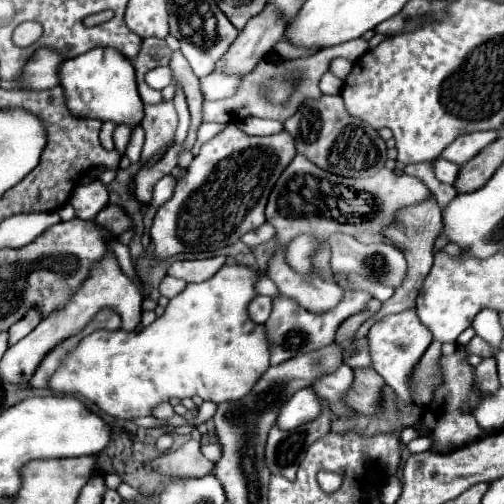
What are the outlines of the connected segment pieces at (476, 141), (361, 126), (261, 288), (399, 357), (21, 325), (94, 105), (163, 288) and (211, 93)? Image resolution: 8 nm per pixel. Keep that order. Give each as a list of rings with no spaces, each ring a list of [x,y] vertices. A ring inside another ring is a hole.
[[[477,131],[477,133],[459,135],[451,145],[445,147],[440,157],[457,165],[463,165],[499,137],[501,137],[501,133],[497,133],[497,131]]]
[[[321,95],[319,99],[305,99],[303,107],[299,107],[299,111],[285,121],[285,131],[293,135],[297,153],[305,155],[317,167],[341,177],[371,177],[379,169],[383,169],[387,161],[385,141],[373,127],[349,115],[339,95]]]
[[[261,277],[261,279],[257,281],[255,289],[257,289],[257,293],[259,293],[259,295],[269,295],[269,297],[275,297],[275,295],[279,293],[279,291],[277,291],[277,287],[275,287],[275,283],[271,283],[271,279],[269,279],[269,277]]]
[[[407,309],[397,315],[387,315],[379,323],[375,323],[371,327],[367,339],[369,339],[369,351],[371,351],[375,371],[379,375],[383,375],[385,383],[395,389],[395,393],[399,395],[401,401],[411,403],[407,381],[409,381],[413,367],[419,363],[419,359],[433,341],[432,333],[419,321],[415,309]]]
[[[31,309],[23,319],[19,319],[19,321],[9,329],[9,343],[15,345],[17,341],[21,341],[25,335],[29,335],[29,333],[39,325],[41,319],[43,319],[41,311],[39,311],[39,309]]]
[[[111,47],[91,49],[79,57],[67,59],[59,67],[61,87],[65,89],[67,107],[73,115],[101,121],[115,121],[125,125],[139,125],[143,119],[143,101],[137,93],[135,69],[125,55]]]
[[[165,277],[163,281],[161,281],[161,285],[159,285],[159,291],[161,291],[161,295],[163,297],[167,297],[167,299],[173,299],[175,295],[179,295],[181,291],[183,291],[183,287],[185,287],[187,283],[185,281],[179,281],[179,279],[175,279],[175,277]]]
[[[211,73],[207,79],[201,79],[201,91],[211,101],[223,99],[227,95],[235,95],[235,87],[239,87],[241,75],[227,73]]]

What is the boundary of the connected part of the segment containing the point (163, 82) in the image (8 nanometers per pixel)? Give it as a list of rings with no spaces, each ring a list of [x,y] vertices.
[[[155,67],[155,69],[151,69],[151,71],[145,75],[145,81],[147,81],[149,87],[161,91],[161,89],[165,89],[167,85],[173,83],[173,73],[171,73],[169,67]]]

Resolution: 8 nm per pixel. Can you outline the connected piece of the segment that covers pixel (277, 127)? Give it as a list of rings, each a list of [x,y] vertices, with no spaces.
[[[247,117],[245,121],[239,121],[239,127],[249,135],[275,135],[283,131],[283,123],[259,117]]]

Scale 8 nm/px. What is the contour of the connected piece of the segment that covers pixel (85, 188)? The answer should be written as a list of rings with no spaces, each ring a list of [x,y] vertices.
[[[97,179],[91,185],[79,185],[69,199],[69,203],[75,209],[75,215],[79,219],[89,219],[89,221],[95,219],[95,215],[107,205],[107,201],[109,201],[107,187]]]

